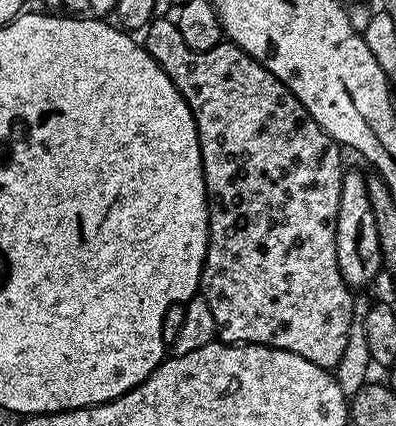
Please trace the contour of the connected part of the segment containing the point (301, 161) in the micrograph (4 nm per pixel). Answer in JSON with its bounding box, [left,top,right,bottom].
[141,17,356,369]

